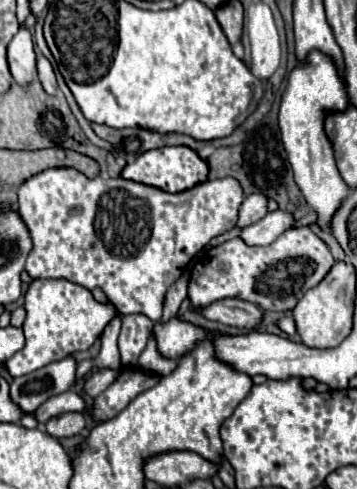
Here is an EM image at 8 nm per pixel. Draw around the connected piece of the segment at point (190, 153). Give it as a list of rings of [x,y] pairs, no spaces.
[[[160,147],[160,149],[152,149],[142,153],[134,163],[126,165],[122,171],[124,179],[132,179],[144,185],[152,185],[158,187],[162,191],[168,193],[180,193],[186,189],[192,189],[194,185],[202,183],[208,179],[208,163],[204,159],[198,157],[198,153],[190,147]]]

